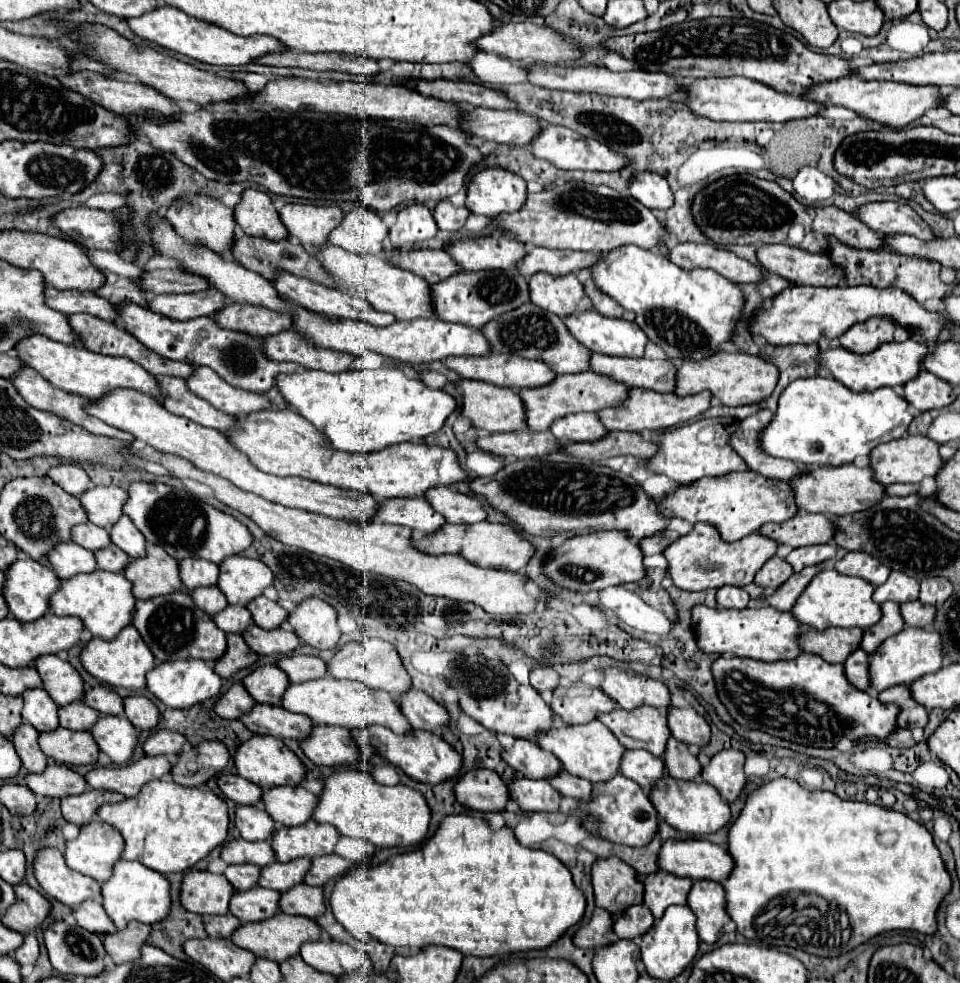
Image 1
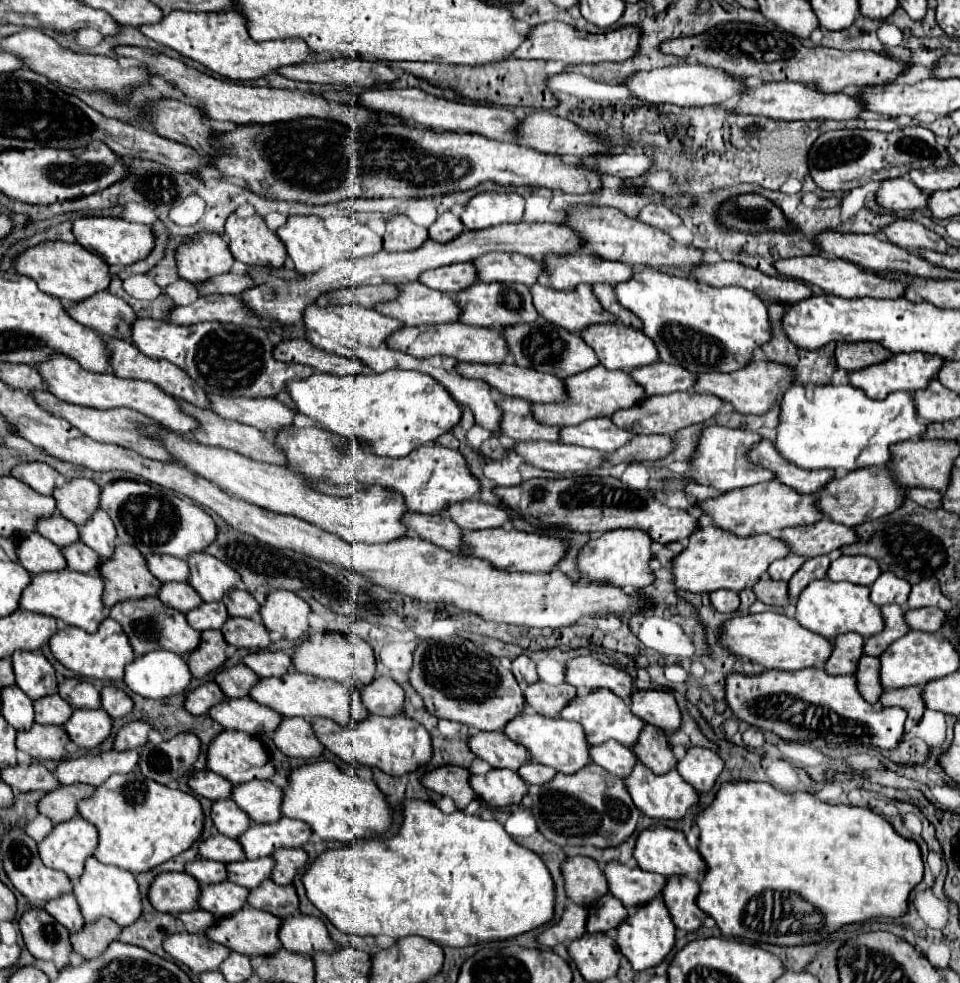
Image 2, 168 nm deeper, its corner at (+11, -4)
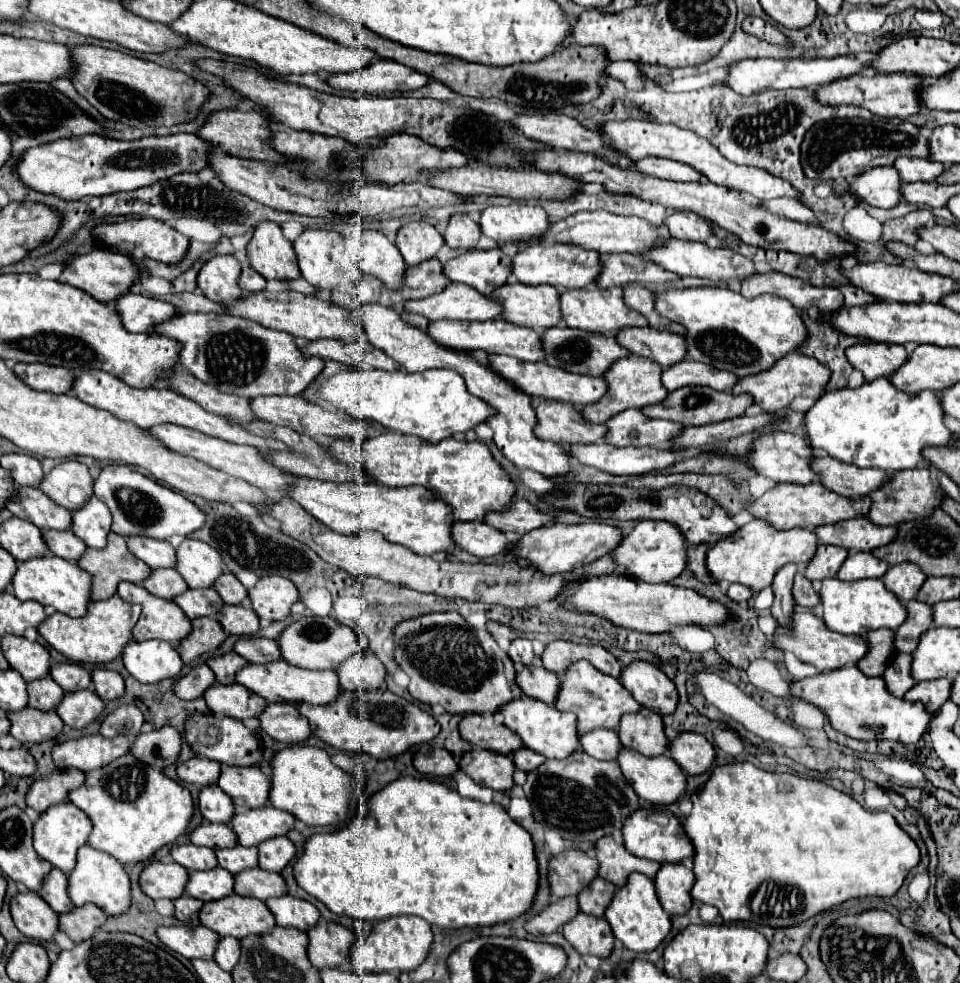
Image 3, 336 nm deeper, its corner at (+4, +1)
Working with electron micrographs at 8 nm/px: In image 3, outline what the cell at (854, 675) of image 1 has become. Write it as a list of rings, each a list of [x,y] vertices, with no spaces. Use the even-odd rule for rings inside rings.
[[[896,653],[882,677],[892,695],[904,697],[904,693],[916,685],[916,681],[912,681],[912,655]]]

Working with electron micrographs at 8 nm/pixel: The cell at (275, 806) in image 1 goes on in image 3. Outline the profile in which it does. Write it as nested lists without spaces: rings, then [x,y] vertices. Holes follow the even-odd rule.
[[[222,767],[218,785],[230,795],[238,809],[262,807],[268,803],[270,783],[258,767]]]

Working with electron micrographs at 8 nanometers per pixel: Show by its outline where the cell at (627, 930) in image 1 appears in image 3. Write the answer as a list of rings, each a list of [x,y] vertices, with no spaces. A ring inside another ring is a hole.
[[[596,877],[590,885],[584,887],[584,891],[578,893],[578,909],[582,913],[602,917],[614,897],[614,891],[616,887],[610,881],[602,881],[600,877]]]

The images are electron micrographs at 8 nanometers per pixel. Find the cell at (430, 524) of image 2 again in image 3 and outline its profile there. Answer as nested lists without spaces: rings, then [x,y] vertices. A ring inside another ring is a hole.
[[[470,521],[470,523],[454,523],[454,541],[460,549],[480,557],[480,559],[490,559],[500,553],[508,553],[514,545],[502,531],[480,523],[480,521]]]

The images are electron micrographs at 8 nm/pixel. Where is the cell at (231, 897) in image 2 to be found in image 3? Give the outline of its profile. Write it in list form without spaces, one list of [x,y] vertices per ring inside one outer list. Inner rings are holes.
[[[208,869],[208,871],[196,871],[188,875],[188,883],[184,891],[200,901],[214,901],[222,899],[226,895],[232,895],[234,891],[234,875],[226,869]]]

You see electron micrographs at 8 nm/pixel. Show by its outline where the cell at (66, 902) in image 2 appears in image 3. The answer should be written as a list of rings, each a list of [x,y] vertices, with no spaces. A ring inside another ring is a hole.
[[[52,869],[52,871],[46,875],[46,879],[44,879],[38,895],[40,895],[56,913],[68,913],[68,911],[72,911],[72,907],[74,907],[72,901],[70,901],[70,897],[68,897],[68,877],[66,877],[60,869]]]

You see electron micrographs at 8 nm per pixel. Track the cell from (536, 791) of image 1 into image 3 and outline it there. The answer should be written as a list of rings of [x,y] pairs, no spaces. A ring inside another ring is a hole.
[[[472,747],[460,757],[460,771],[470,775],[474,783],[494,791],[508,791],[514,785],[514,763],[510,757]]]

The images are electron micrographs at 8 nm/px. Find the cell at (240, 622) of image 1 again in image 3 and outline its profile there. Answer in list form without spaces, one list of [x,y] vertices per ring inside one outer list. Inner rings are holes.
[[[208,587],[208,589],[188,589],[180,595],[176,595],[172,599],[190,619],[196,617],[212,617],[220,611],[220,607],[224,605],[220,595]]]

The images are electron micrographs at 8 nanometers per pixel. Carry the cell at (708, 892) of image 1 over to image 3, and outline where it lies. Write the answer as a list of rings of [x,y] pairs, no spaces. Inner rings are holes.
[[[662,863],[654,877],[658,901],[670,915],[684,915],[690,905],[694,873],[684,863]]]

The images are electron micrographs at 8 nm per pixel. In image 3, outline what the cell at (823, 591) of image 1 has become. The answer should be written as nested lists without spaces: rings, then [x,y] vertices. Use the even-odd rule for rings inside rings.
[[[824,579],[822,589],[822,619],[828,629],[840,631],[844,635],[860,635],[866,637],[868,631],[874,629],[892,629],[896,631],[906,621],[906,605],[894,597],[882,583],[882,579],[860,579],[860,581],[840,581],[840,579]]]

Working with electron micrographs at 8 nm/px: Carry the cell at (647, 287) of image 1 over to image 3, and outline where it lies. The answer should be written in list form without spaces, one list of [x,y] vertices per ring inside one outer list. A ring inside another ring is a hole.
[[[728,287],[676,289],[658,293],[656,309],[666,319],[688,329],[686,341],[690,359],[736,373],[738,377],[768,371],[778,359],[790,351],[798,351],[808,335],[800,311],[790,301],[774,295],[746,299]]]

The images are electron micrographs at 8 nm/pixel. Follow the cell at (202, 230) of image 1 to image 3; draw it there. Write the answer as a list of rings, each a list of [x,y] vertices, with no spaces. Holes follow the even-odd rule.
[[[232,255],[212,257],[198,275],[200,291],[214,303],[236,303],[248,297],[238,285],[240,263]]]

